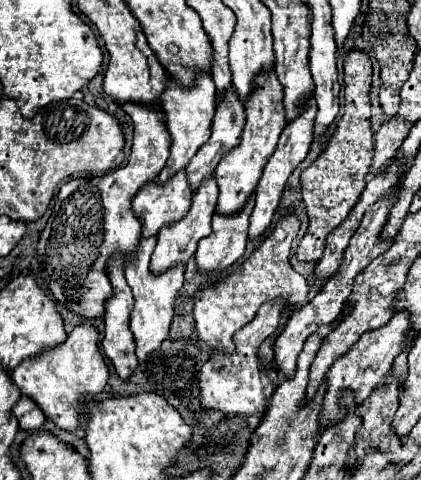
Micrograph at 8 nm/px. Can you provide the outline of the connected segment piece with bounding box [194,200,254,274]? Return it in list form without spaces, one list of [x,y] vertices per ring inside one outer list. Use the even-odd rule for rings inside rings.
[[[248,200],[248,208],[232,216],[232,220],[224,220],[222,216],[212,218],[212,234],[200,240],[194,254],[200,272],[222,272],[244,254],[248,238],[248,218],[252,214],[252,208],[254,200]]]

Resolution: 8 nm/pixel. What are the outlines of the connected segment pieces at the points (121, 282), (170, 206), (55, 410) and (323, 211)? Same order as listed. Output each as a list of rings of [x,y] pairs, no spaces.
[[[114,256],[108,262],[108,276],[110,276],[110,282],[114,286],[114,296],[106,300],[106,316],[104,316],[106,330],[104,330],[102,346],[104,346],[106,356],[112,360],[114,368],[116,368],[116,374],[122,380],[128,380],[134,374],[134,370],[138,366],[138,360],[136,360],[136,354],[134,354],[134,348],[136,348],[134,336],[130,332],[130,312],[132,312],[132,306],[134,306],[134,296],[132,296],[132,290],[130,290],[128,282],[124,280],[124,260],[122,260],[122,256]]]
[[[180,172],[180,176],[168,180],[164,188],[156,182],[142,188],[132,202],[132,210],[142,224],[142,236],[158,236],[160,228],[182,220],[190,210],[190,200],[192,190],[188,188],[186,172]]]
[[[90,324],[76,326],[68,338],[54,350],[24,360],[14,372],[12,380],[18,390],[34,400],[44,416],[66,432],[76,432],[80,426],[80,406],[104,390],[108,382],[108,366],[98,348],[98,332]]]
[[[352,50],[344,62],[344,116],[338,122],[334,136],[330,138],[326,150],[318,160],[306,168],[300,176],[302,198],[310,218],[308,230],[298,244],[296,258],[300,262],[318,262],[324,254],[326,236],[336,230],[356,206],[360,192],[366,184],[366,174],[374,156],[374,136],[370,132],[370,82],[372,82],[372,62],[368,54]]]

